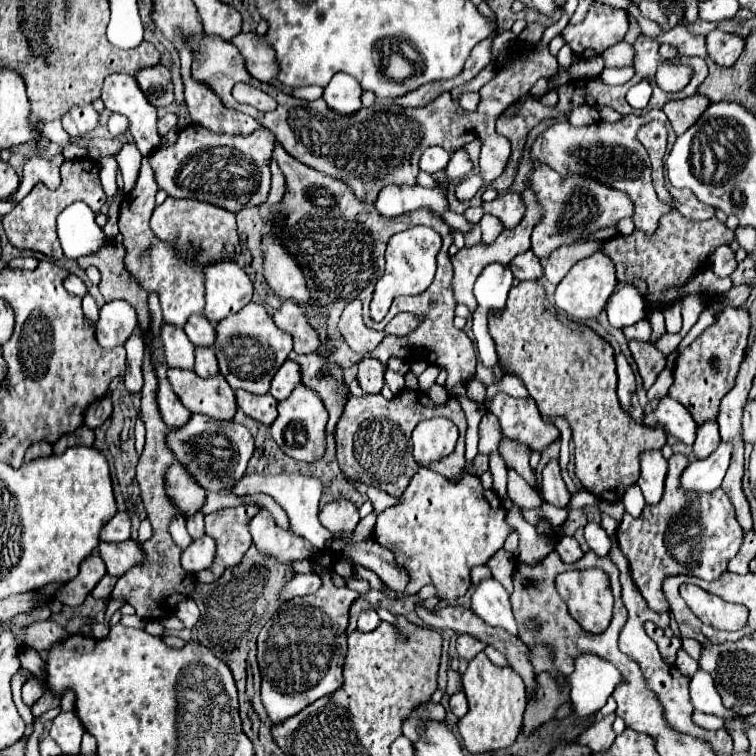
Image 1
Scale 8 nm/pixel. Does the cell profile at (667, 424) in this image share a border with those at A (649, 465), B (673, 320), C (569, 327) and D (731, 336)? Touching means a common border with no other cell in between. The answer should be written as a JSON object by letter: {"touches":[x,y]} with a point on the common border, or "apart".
{"A":"apart","B":"apart","C":{"touches":[655,426]},"D":{"touches":[685,408]}}

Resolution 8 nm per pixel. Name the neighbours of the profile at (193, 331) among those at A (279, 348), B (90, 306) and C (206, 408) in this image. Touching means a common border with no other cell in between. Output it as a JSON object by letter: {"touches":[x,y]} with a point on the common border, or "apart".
{"A":{"touches":[214,334]},"B":"apart","C":"apart"}

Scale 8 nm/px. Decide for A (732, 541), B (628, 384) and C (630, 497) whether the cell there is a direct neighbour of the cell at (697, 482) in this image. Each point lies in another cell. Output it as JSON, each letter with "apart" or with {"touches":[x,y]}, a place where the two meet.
{"A":{"touches":[689,489]},"B":"apart","C":"apart"}

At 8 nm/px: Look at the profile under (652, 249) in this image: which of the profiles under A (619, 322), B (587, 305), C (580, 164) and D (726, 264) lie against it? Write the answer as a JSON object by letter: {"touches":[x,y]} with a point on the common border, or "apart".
{"A":{"touches":[638,294]},"B":{"touches":[613,264]},"C":{"touches":[656,226]},"D":{"touches":[714,252]}}

